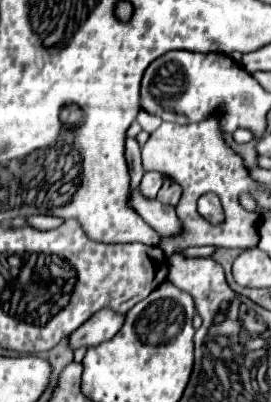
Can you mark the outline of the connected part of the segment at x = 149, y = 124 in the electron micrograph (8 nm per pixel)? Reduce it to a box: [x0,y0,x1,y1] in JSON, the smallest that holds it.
[137,110,161,132]

